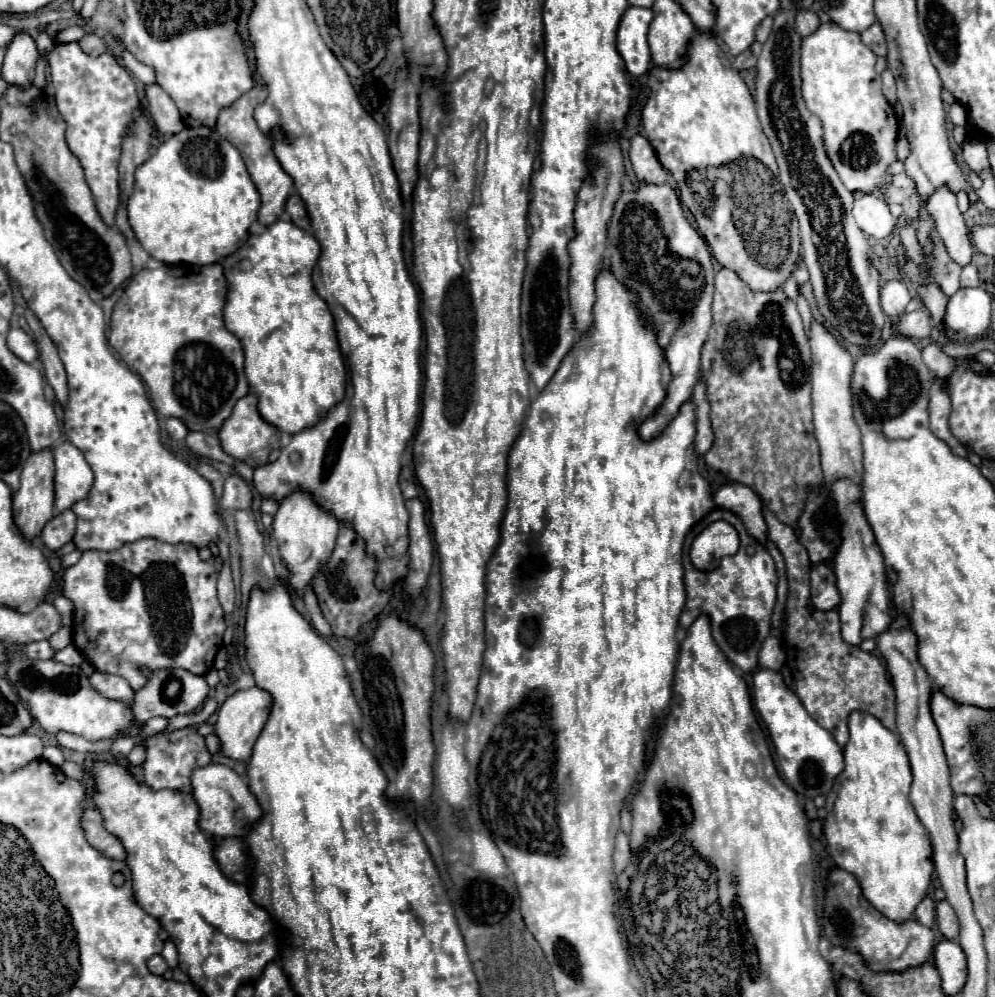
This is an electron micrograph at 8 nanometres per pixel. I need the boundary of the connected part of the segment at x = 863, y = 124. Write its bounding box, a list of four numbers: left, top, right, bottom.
[801,24,907,204]

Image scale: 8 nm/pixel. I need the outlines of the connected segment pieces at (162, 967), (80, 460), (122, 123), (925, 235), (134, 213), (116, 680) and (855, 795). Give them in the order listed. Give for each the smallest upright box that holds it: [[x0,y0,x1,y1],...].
[[147,954,169,976],[53,440,93,512],[47,42,139,226],[917,218,933,254],[127,126,261,264],[89,672,133,708],[823,712,933,920]]

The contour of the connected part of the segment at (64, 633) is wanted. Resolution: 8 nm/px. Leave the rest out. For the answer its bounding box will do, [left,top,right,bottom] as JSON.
[49,626,73,650]

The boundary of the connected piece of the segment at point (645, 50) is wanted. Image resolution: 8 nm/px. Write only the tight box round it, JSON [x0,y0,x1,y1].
[617,6,653,76]

